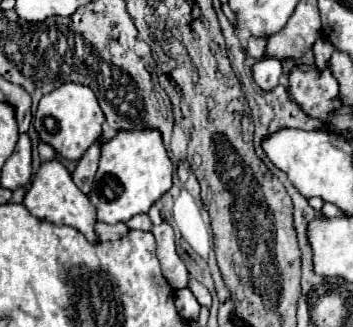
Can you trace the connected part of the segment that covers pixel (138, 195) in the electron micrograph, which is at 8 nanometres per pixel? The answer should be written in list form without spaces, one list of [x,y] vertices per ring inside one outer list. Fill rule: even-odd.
[[[157,130],[119,132],[113,140],[101,142],[101,162],[93,180],[89,200],[97,208],[97,218],[105,224],[127,222],[137,214],[147,214],[173,180],[173,164]]]

